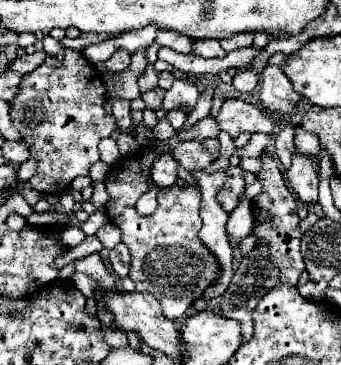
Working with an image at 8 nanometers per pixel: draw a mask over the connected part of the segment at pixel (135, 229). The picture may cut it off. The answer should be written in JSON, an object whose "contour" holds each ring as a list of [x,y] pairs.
{"contour":[[[135,156],[121,158],[115,162],[105,180],[109,200],[105,212],[113,224],[121,228],[121,242],[131,252],[129,278],[135,282],[139,292],[151,292],[161,302],[163,314],[171,320],[179,320],[197,298],[221,276],[217,258],[201,244],[201,216],[199,216],[199,188],[174,185],[161,189],[157,196],[157,210],[151,216],[139,216],[135,202],[148,191],[147,178],[141,174]]]}

